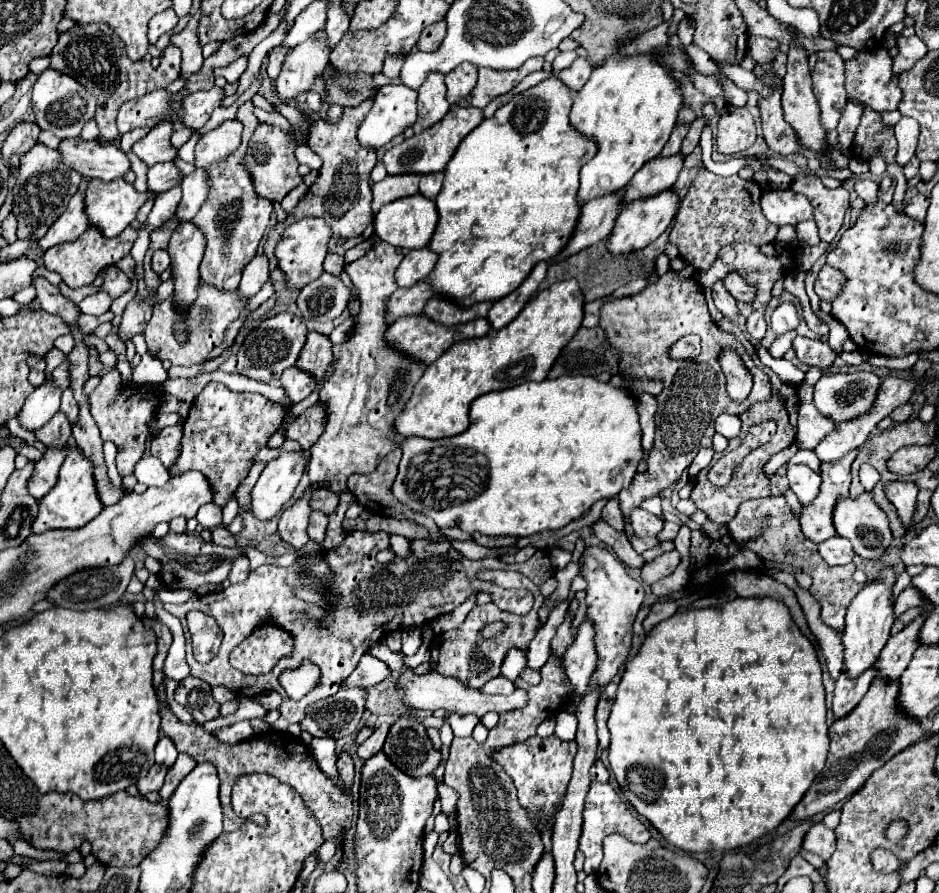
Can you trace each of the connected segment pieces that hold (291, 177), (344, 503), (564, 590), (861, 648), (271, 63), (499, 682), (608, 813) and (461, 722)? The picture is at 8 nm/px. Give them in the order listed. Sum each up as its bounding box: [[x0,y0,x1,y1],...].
[[244,124,308,202],[322,492,348,552],[550,562,580,600],[842,568,896,678],[266,46,290,80],[482,676,514,694],[580,782,650,874],[448,713,480,737]]

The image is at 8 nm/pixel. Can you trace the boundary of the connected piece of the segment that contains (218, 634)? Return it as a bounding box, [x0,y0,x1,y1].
[187,610,223,662]

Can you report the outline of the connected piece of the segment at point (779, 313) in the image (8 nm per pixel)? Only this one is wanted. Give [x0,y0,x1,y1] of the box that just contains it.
[770,302,800,336]

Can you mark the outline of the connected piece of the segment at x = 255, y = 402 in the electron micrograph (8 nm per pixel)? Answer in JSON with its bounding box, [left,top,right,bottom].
[170,382,284,506]

